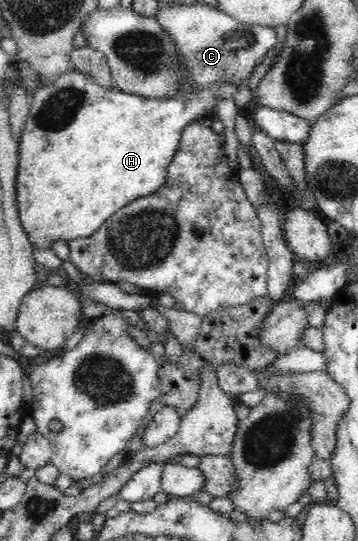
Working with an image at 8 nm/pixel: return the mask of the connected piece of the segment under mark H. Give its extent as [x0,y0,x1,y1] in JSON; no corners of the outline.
[17,70,239,251]

